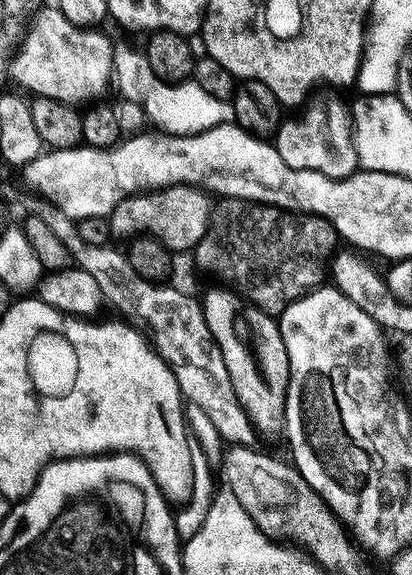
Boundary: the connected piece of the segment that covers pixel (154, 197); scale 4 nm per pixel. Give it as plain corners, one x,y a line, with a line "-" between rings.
163,187
160,191
130,195
123,199
107,216
107,221
112,226
113,236
121,235
125,241
133,237
151,237
173,253
191,252
208,228
208,199
209,196
199,187

